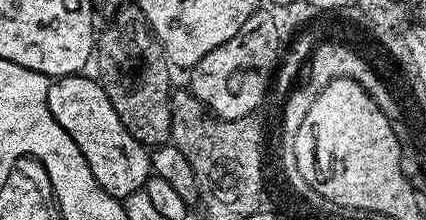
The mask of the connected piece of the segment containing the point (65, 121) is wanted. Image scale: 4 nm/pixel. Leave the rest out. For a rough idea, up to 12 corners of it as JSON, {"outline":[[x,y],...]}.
{"outline":[[53,78],[48,108],[98,185],[123,201],[152,175],[149,148],[102,84]]}

